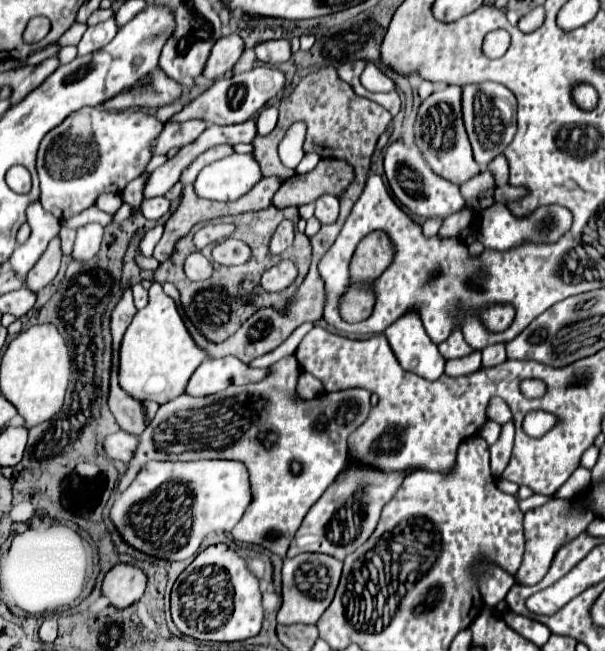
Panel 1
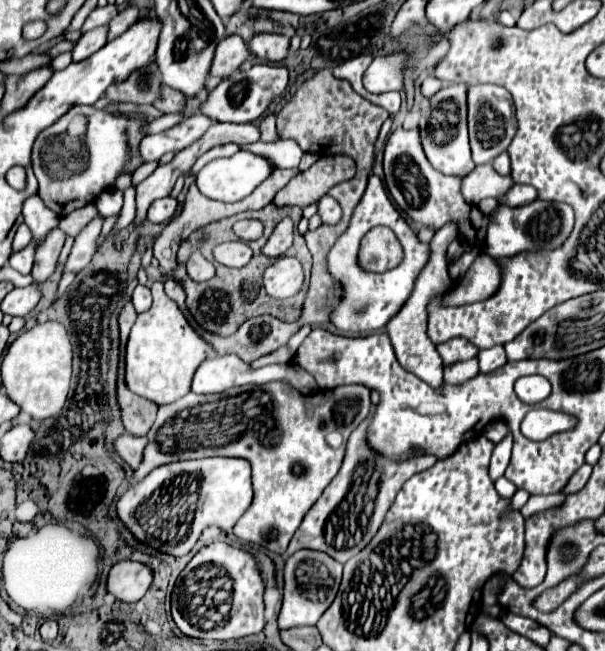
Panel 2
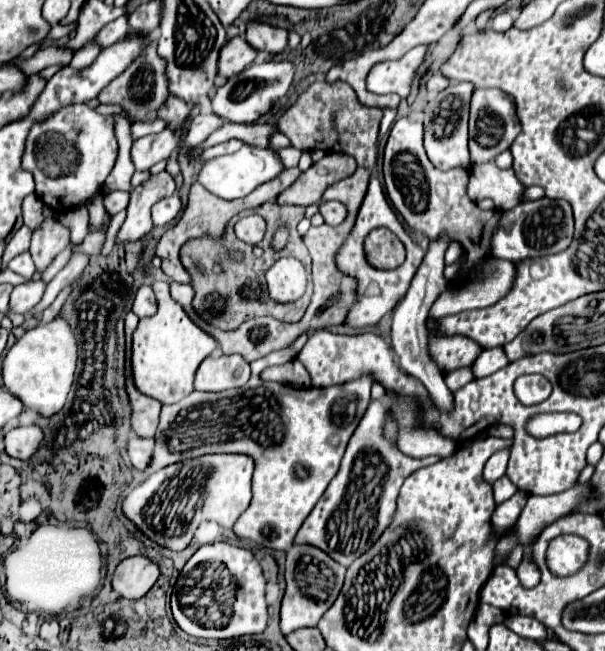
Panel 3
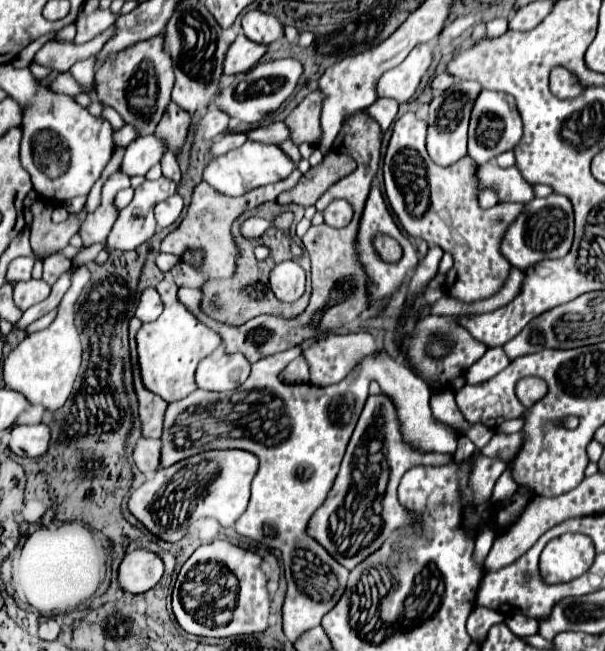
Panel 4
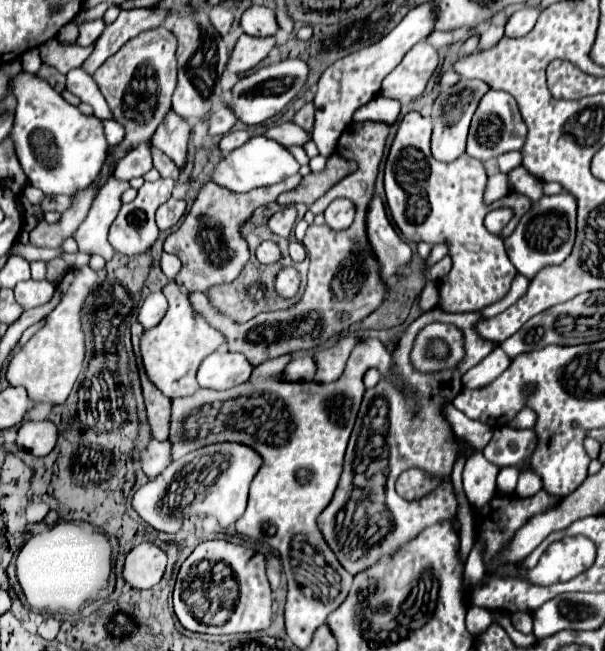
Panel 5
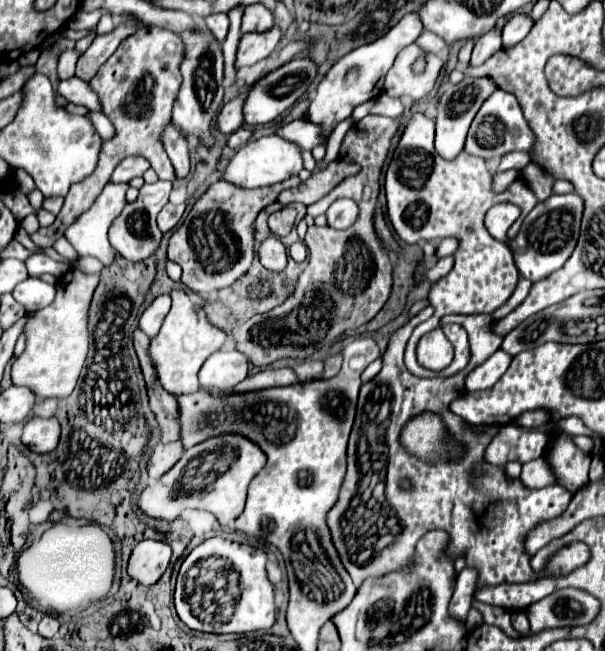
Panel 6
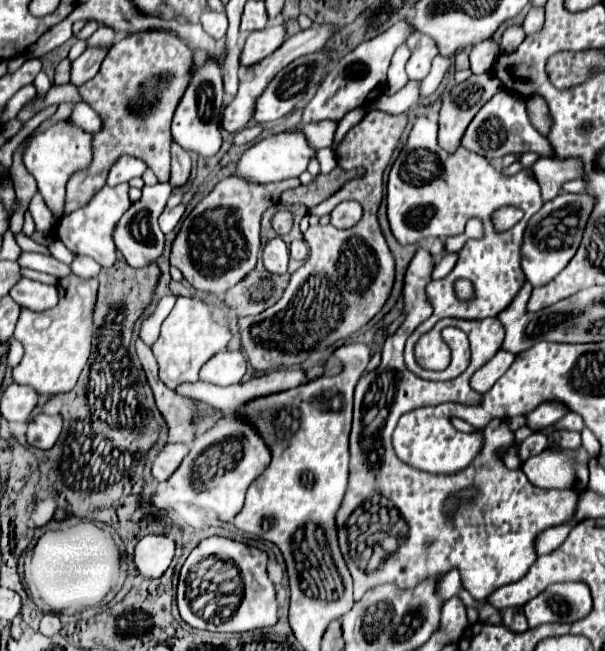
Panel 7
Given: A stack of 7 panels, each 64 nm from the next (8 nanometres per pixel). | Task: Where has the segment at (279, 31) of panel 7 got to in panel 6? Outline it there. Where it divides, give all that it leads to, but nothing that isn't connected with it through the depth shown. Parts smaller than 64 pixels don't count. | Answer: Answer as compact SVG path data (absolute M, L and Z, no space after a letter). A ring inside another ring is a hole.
M278 26L266 30L266 32L250 32L244 34L240 40L238 48L238 58L236 58L236 68L242 66L252 66L264 58L268 58L274 48L282 40L282 30Z

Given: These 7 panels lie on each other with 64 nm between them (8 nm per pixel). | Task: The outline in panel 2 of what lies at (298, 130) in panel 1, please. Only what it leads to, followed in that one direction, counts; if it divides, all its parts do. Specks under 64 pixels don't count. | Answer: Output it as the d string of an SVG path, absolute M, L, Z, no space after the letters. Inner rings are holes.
M280 140L276 144L268 144L268 158L276 164L276 168L298 168L302 150L294 140Z

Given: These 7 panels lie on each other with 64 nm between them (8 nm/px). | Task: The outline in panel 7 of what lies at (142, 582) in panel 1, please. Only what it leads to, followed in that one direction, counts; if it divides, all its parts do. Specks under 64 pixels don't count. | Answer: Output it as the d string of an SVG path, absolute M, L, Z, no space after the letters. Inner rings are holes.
M148 534L136 544L134 562L144 578L162 576L174 558L174 538L166 534Z

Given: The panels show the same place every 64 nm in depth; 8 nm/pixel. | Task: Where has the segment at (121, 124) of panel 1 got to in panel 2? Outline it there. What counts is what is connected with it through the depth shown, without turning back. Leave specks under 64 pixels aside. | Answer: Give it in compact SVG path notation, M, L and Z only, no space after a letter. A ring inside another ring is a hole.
M74 106L52 126L44 128L32 146L32 170L40 182L40 198L58 216L86 206L98 194L112 188L116 172L140 166L136 148L142 140L142 120L126 120L92 106ZM126 144L132 148L132 162L126 166Z

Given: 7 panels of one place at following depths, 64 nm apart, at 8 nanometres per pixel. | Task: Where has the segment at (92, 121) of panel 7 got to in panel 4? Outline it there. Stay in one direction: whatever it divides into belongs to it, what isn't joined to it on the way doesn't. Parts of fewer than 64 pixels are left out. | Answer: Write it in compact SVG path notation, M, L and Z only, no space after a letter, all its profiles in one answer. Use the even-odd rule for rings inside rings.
M122 126L120 130L114 130L112 132L112 140L114 140L114 146L116 148L126 148L132 140L136 138L136 128L132 128L132 126Z

